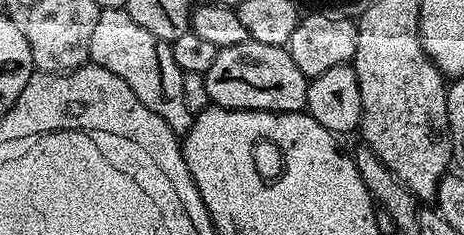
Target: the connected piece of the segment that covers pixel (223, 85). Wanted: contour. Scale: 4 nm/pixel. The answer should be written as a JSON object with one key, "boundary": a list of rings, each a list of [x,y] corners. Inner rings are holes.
{"boundary":[[[250,40],[218,50],[215,64],[211,64],[204,74],[203,82],[212,105],[228,110],[269,110],[272,114],[296,114],[305,110],[310,79],[299,72],[286,47]]]}

